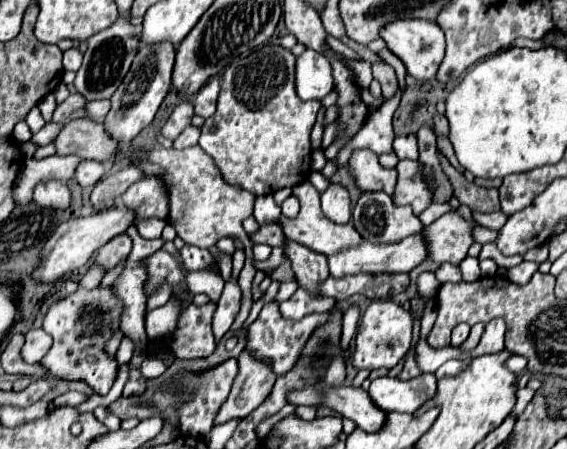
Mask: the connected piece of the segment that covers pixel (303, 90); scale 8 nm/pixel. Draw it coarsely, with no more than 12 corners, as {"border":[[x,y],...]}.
{"border":[[296,56],[296,94],[302,102],[332,92],[326,56]]}

